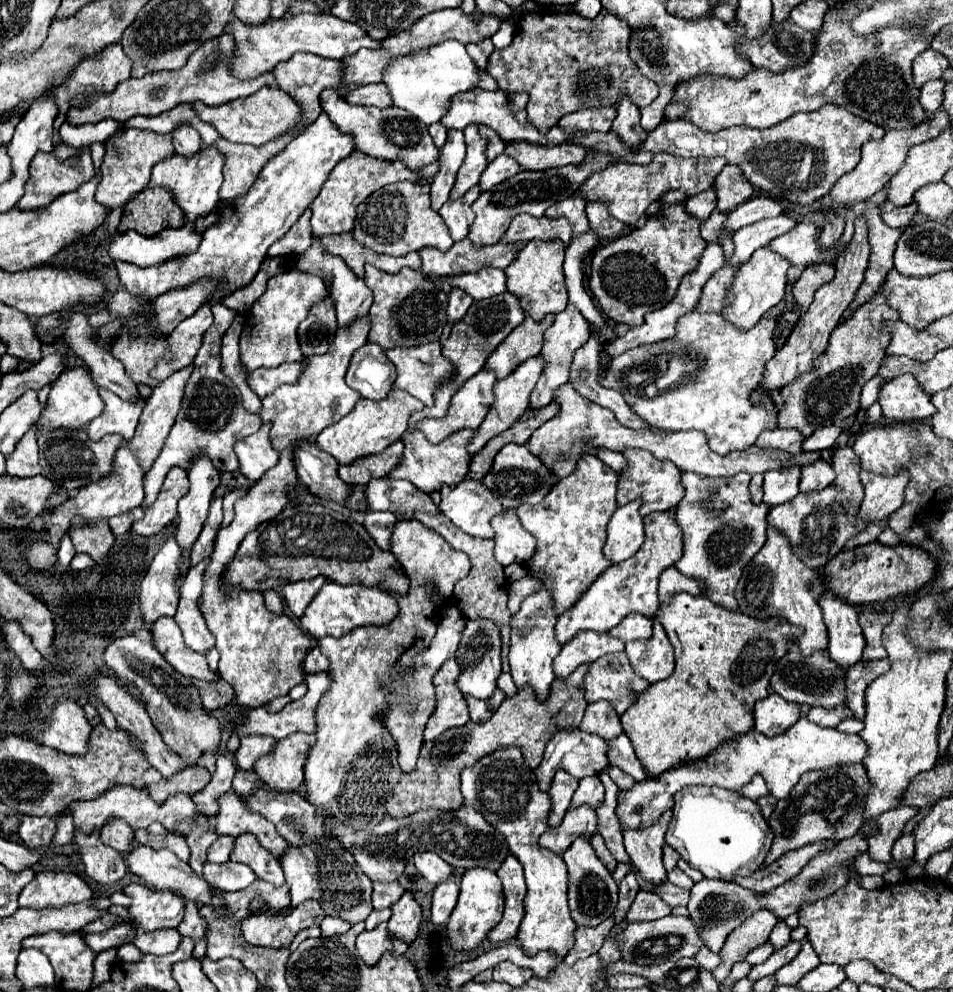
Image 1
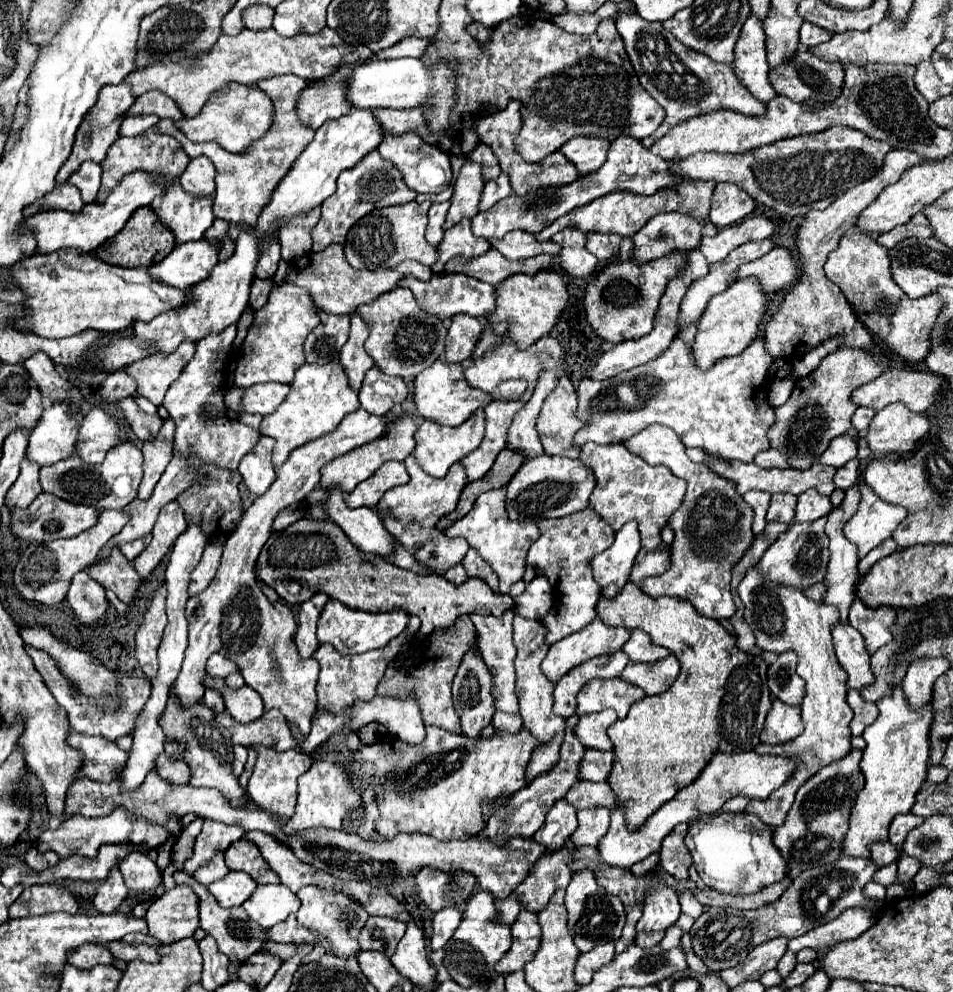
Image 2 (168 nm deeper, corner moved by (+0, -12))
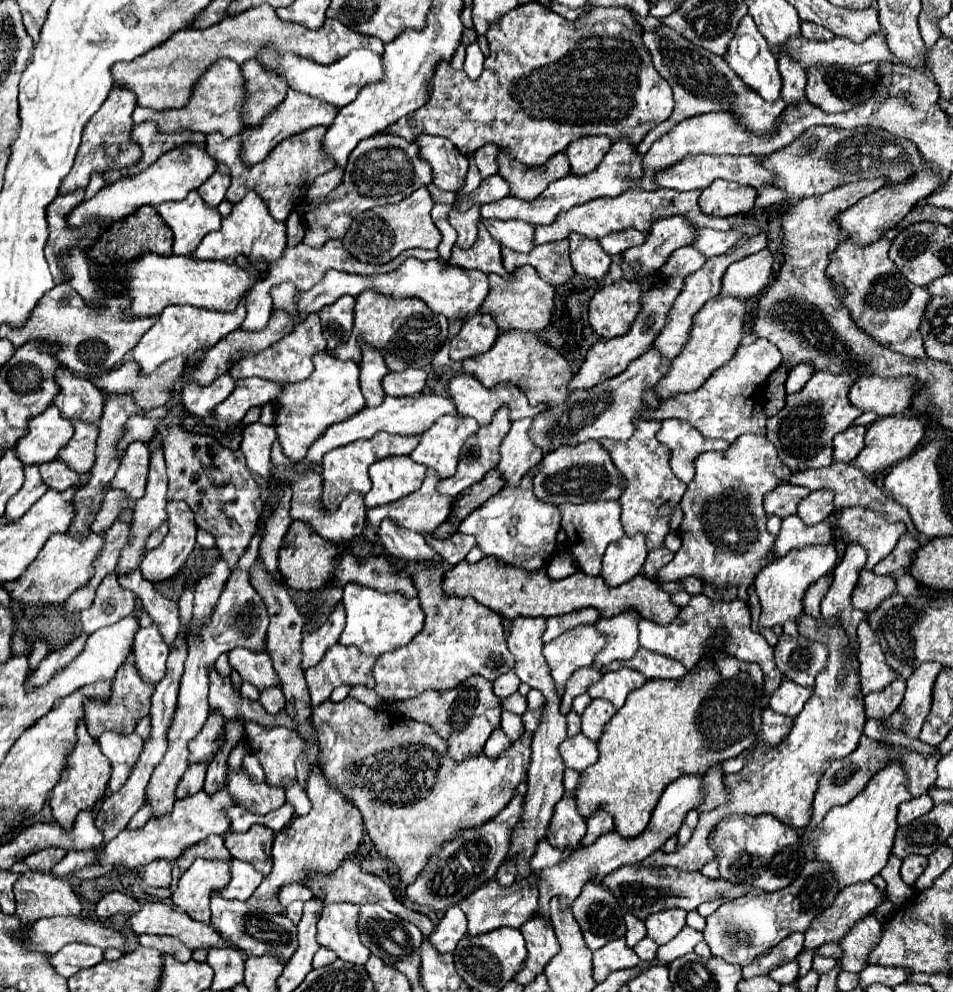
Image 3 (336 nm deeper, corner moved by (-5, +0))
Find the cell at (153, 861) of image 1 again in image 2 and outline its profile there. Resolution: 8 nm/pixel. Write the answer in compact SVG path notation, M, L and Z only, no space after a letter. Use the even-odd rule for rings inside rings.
M180 871L180 873L174 875L174 881L192 887L194 893L200 897L200 927L202 927L208 935L212 935L212 937L216 939L218 949L220 949L224 955L228 955L230 961L234 961L234 963L240 965L240 963L244 963L250 955L260 953L260 951L264 949L264 945L270 941L266 929L264 929L262 925L256 925L256 923L248 917L248 913L246 913L242 907L236 907L236 909L224 909L224 907L220 907L218 901L216 901L216 897L212 897L212 893L208 893L208 889L206 889L204 885L200 885L192 875Z

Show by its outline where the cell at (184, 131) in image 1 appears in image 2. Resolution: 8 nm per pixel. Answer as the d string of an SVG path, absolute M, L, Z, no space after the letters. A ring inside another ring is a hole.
M196 157L188 163L186 171L180 175L180 185L186 193L196 197L210 197L216 191L216 167L206 157Z

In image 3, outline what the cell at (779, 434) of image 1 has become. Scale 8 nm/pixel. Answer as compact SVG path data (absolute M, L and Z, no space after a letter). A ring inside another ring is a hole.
M743 435L727 451L721 453L701 453L695 459L695 477L687 485L687 491L681 499L683 521L679 525L681 549L675 553L673 561L657 571L657 581L679 581L685 577L697 577L705 583L711 583L717 591L725 591L729 587L737 589L737 599L747 601L747 587L753 583L757 571L771 561L771 547L775 537L765 529L765 511L763 501L765 493L773 491L781 479L787 479L791 469L779 459L775 445L767 437L759 435Z

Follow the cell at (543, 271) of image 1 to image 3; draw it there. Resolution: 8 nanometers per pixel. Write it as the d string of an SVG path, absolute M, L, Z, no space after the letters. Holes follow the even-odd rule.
M525 265L521 269L515 269L507 279L499 275L489 275L489 281L491 281L491 291L485 297L479 311L489 313L497 323L499 331L509 331L509 329L541 331L551 321L555 287L549 285L543 277L539 277L539 273L535 273L533 267Z

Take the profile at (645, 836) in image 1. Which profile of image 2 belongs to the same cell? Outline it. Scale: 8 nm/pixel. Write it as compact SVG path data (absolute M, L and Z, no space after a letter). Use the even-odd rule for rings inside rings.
M660 881L652 885L652 893L648 893L648 905L644 905L644 915L638 921L638 931L654 933L666 931L680 917L680 903L672 889L664 889Z

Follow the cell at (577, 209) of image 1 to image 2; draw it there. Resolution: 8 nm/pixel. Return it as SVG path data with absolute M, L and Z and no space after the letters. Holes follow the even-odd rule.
M564 229L552 237L554 243L562 247L560 267L570 277L590 277L598 267L598 259L586 249L586 233L578 229Z

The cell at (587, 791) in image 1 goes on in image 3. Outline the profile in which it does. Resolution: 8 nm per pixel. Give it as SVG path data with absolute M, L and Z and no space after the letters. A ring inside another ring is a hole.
M595 811L589 819L587 819L587 833L581 839L581 845L591 845L599 835L607 833L613 829L613 815L605 813L605 811Z

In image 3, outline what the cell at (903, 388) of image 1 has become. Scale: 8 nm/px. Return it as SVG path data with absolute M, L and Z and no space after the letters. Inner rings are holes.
M913 415L881 417L865 435L865 447L857 457L857 467L867 475L885 469L913 453L925 435L925 425Z

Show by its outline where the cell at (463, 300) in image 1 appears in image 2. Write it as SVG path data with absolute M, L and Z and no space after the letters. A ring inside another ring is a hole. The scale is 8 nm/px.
M470 315L452 317L452 325L446 337L446 363L468 361L482 337L482 331L484 325L480 323L480 319L474 319Z

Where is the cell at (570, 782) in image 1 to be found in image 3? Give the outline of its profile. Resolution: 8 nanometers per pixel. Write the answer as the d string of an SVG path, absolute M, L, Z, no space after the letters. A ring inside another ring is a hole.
M563 795L563 799L555 805L555 815L551 819L547 841L557 849L575 847L585 835L585 829L587 823L585 817L577 811L577 799L573 795Z

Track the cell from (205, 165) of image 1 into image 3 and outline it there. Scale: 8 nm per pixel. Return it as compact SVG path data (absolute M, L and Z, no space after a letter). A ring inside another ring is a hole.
M197 191L189 193L181 201L161 203L157 213L173 231L175 255L191 255L207 233L221 227L221 215L217 207L205 205Z

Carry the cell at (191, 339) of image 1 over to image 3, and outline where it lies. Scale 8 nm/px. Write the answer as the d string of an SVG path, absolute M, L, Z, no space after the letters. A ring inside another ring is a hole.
M173 357L173 361L165 361L165 365L159 365L151 375L145 375L135 361L127 361L105 373L95 385L107 393L129 393L139 407L153 409L171 399L171 383L181 377L183 367L185 359Z

